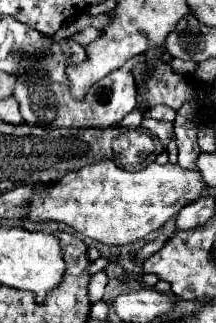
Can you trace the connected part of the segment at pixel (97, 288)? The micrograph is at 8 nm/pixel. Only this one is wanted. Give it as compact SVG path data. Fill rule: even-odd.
M103 270L91 278L91 302L99 302L103 298L105 284L107 284L107 276Z

